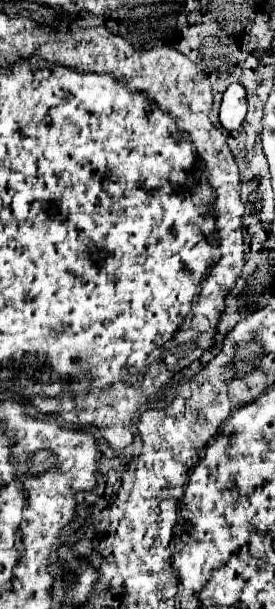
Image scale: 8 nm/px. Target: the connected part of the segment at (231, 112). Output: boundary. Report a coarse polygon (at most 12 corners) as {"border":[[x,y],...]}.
{"border":[[232,83],[222,99],[220,123],[240,129],[246,117],[246,89]]}

